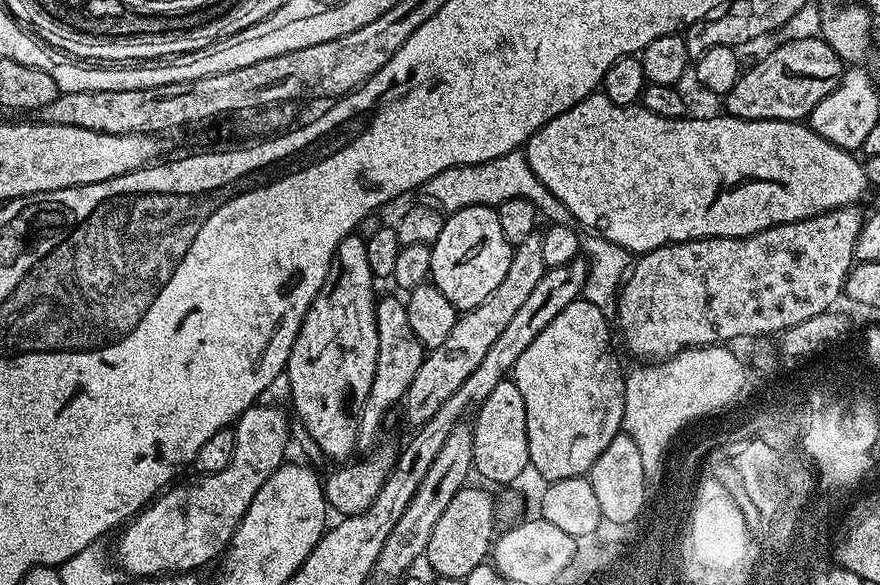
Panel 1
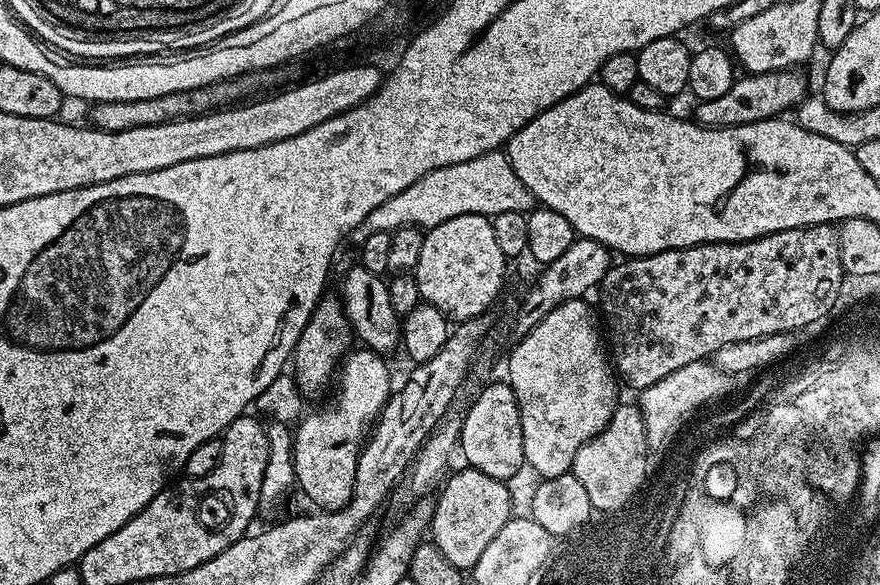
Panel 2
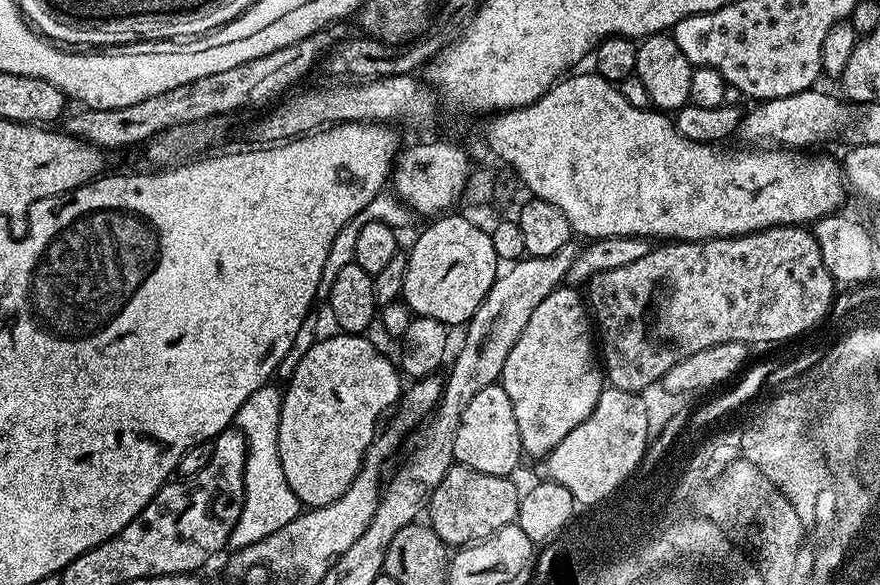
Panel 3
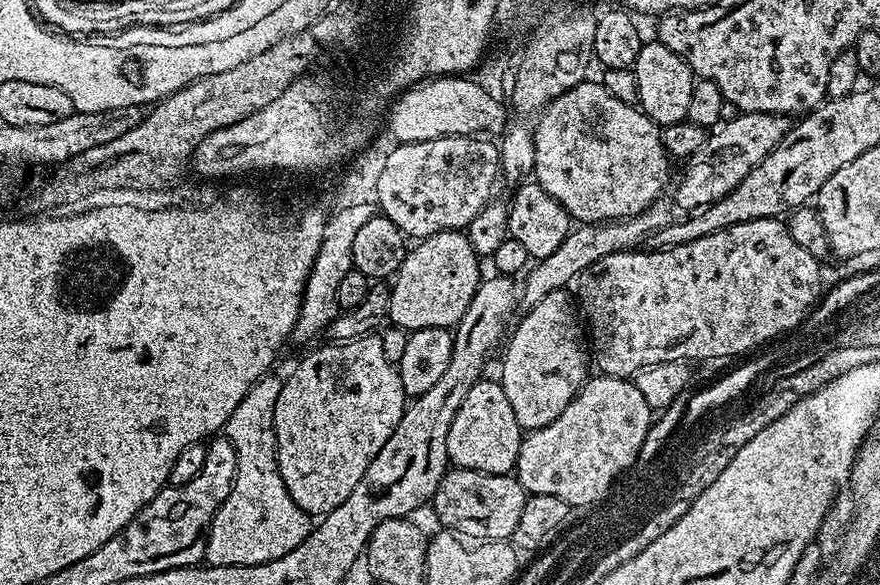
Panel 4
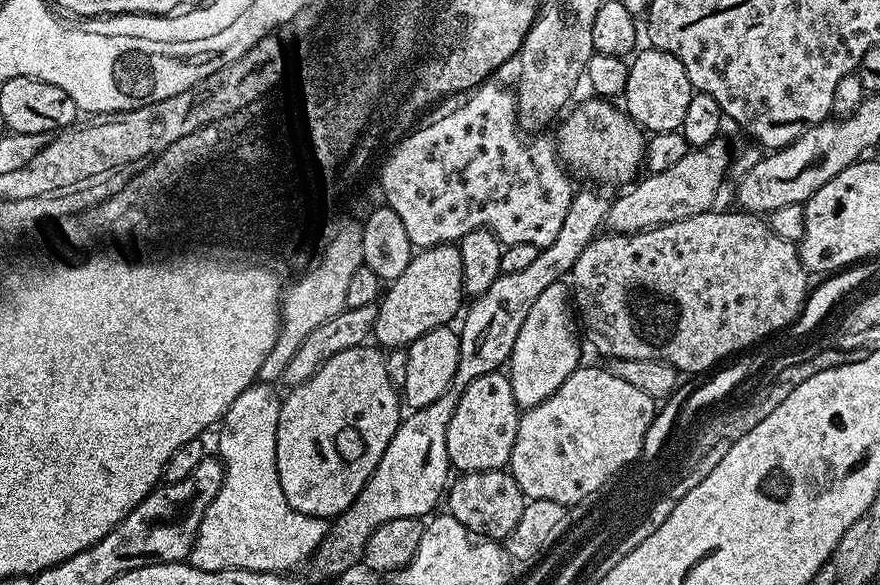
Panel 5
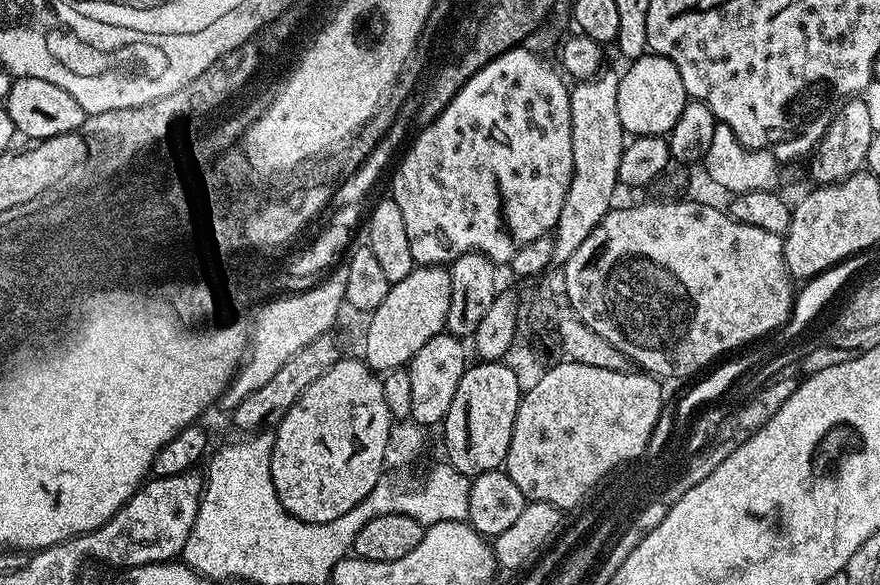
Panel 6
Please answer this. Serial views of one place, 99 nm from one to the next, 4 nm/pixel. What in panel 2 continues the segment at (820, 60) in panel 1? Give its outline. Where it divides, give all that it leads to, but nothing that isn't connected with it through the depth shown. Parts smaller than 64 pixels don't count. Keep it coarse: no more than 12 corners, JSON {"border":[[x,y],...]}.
{"border":[[800,70],[741,75],[699,101],[695,123],[729,128],[779,117],[806,99]]}

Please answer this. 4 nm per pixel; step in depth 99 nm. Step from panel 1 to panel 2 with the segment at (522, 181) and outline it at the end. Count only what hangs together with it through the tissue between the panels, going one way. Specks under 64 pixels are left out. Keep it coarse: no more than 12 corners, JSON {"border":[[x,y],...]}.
{"border":[[497,150],[431,168],[352,231],[427,230],[538,201]]}

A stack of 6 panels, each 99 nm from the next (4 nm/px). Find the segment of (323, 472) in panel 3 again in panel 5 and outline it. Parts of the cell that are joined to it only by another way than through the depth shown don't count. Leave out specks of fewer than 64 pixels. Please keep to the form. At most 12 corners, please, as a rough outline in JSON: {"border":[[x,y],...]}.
{"border":[[342,350],[280,401],[278,482],[356,501],[402,419],[385,353]]}

